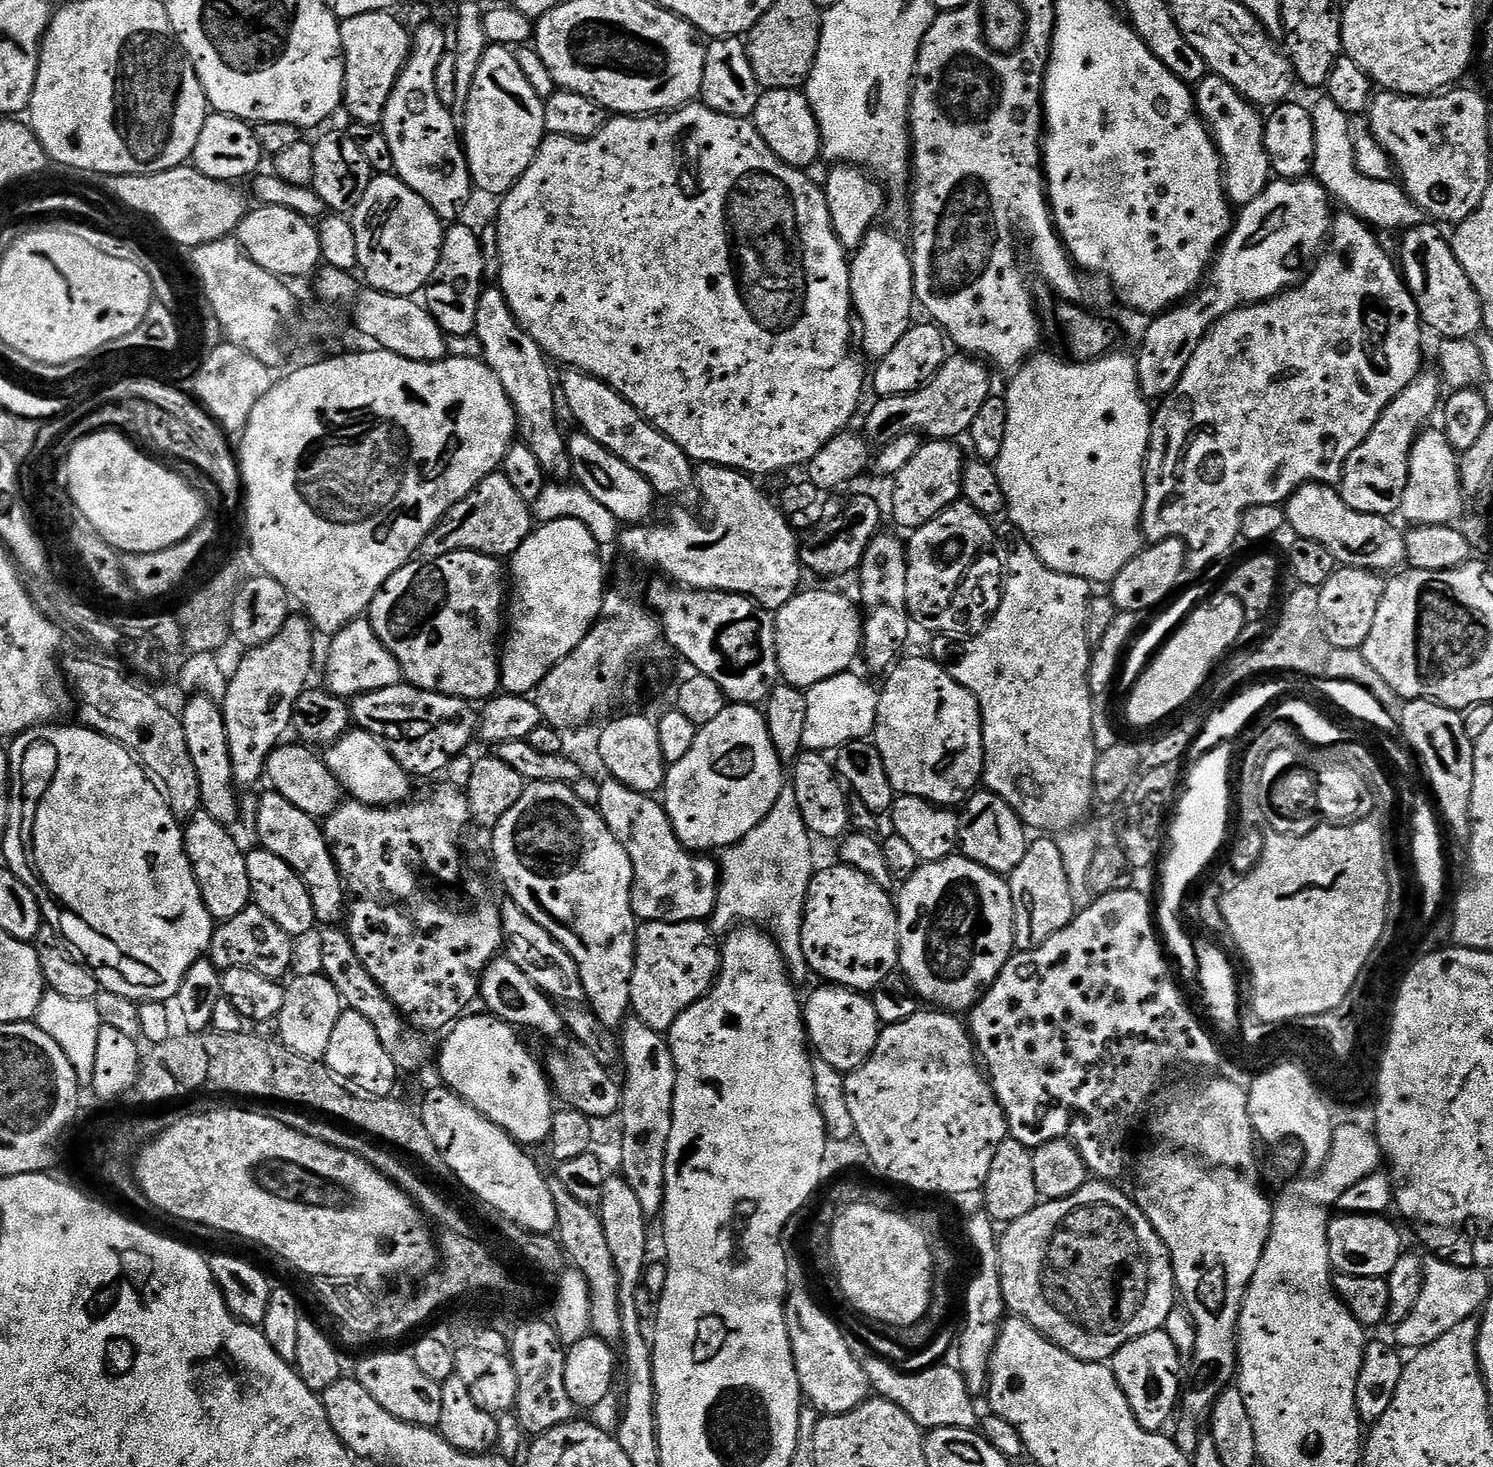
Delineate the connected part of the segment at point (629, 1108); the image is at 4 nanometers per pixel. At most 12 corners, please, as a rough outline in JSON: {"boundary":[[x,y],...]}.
{"boundary":[[637,1016],[618,1032],[620,1168],[664,1210],[676,1067]]}

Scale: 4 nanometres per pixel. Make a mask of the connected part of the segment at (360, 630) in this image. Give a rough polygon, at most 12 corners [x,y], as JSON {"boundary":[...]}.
{"boundary":[[367,618],[331,637],[327,691],[355,698],[401,683]]}

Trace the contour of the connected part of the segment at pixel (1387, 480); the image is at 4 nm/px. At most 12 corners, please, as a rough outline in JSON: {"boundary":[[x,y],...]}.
{"boundary":[[1421,371],[1344,460],[1346,506],[1399,513],[1410,450],[1442,400]]}

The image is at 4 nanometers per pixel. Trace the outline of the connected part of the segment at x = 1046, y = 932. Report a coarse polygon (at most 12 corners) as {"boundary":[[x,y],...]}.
{"boundary":[[1055,839],[1010,874],[1015,947],[1042,946],[1078,911]]}

